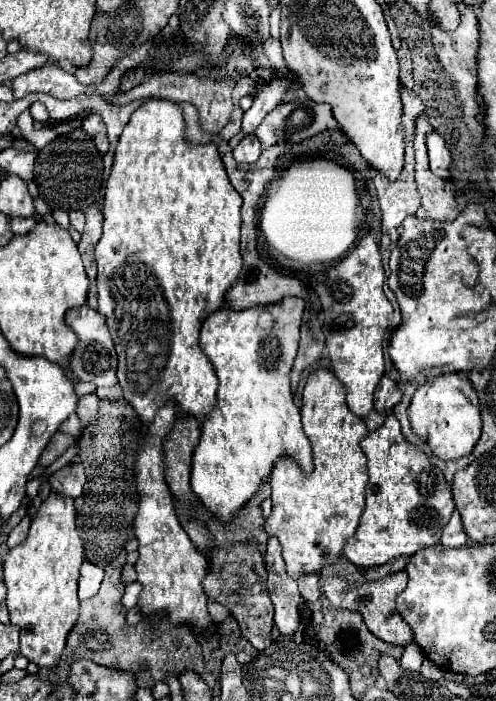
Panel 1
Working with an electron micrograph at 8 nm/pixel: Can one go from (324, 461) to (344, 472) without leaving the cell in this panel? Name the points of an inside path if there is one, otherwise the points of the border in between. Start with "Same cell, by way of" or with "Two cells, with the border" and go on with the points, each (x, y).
Same cell, by way of (334, 471)

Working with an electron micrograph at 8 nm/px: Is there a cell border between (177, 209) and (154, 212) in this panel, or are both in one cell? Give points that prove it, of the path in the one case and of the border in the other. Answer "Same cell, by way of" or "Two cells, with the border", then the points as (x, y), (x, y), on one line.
Same cell, by way of (165, 206)

